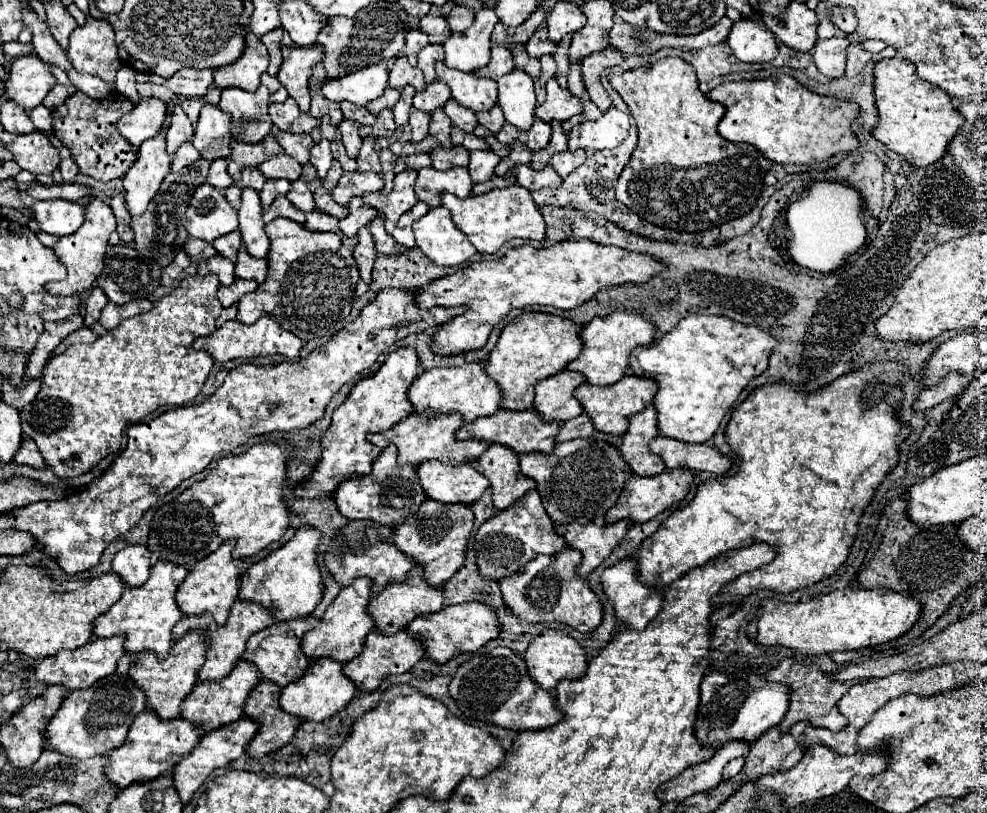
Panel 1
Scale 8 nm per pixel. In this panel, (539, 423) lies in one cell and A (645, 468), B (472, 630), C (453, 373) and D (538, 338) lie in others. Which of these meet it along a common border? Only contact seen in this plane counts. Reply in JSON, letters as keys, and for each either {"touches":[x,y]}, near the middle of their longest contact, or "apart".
{"A":"apart","B":"apart","C":{"touches":[483,416]},"D":{"touches":[516,410]}}

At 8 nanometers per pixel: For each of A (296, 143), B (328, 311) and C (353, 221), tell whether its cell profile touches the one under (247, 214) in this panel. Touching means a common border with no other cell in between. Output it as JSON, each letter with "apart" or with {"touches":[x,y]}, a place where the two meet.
{"A":"apart","B":{"touches":[268,238]},"C":"apart"}

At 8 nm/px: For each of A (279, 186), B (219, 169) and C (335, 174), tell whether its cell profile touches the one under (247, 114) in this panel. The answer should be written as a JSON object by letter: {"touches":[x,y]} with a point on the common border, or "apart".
{"A":"apart","B":"apart","C":"apart"}

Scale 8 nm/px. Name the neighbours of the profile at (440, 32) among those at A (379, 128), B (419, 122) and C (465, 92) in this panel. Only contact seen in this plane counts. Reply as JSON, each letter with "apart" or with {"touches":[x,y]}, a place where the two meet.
{"A":"apart","B":"apart","C":"apart"}

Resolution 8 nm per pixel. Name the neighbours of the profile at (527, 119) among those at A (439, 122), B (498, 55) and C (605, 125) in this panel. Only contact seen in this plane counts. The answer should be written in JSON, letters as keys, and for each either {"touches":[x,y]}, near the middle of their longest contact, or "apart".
{"A":"apart","B":{"touches":[506,73]},"C":"apart"}

